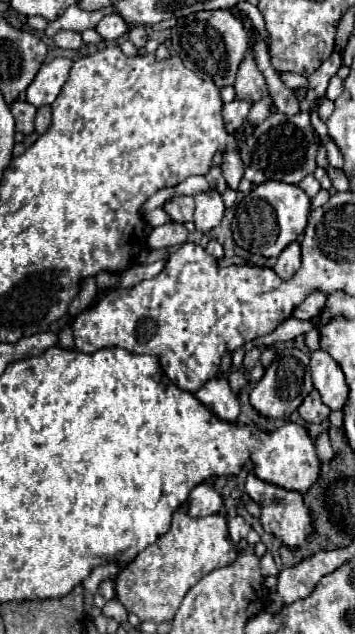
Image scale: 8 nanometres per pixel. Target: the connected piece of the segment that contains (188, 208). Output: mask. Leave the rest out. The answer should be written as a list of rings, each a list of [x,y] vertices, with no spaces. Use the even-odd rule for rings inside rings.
[[[177,195],[177,197],[169,199],[169,201],[165,201],[163,211],[175,223],[189,223],[189,221],[193,221],[193,211],[195,211],[193,197],[189,197],[189,195]]]

